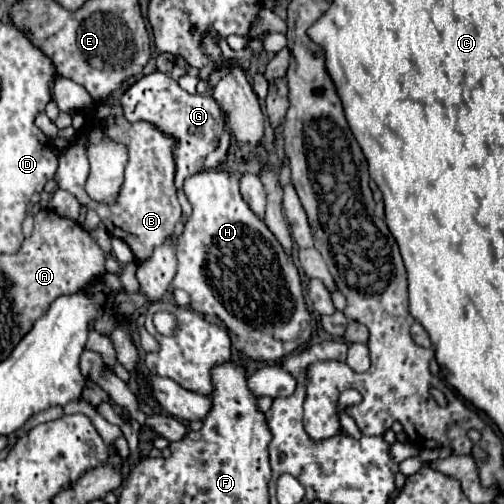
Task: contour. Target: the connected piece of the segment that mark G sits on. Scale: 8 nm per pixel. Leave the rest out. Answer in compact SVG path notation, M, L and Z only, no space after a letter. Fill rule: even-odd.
M154 71L138 79L122 95L122 107L124 107L124 115L128 121L140 121L140 119L150 121L158 125L158 129L162 129L164 133L170 133L172 137L178 139L176 149L174 149L176 189L182 189L184 179L202 169L206 155L218 147L218 137L226 125L226 113L220 109L212 93L190 95L178 85L178 81L174 81L170 75L160 73L160 71Z

